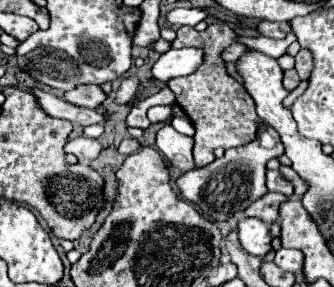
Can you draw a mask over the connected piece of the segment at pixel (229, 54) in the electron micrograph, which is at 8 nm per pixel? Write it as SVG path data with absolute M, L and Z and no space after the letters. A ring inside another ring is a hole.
M234 42L234 44L230 44L230 46L222 52L222 58L224 58L224 62L236 62L244 52L246 52L246 46Z

